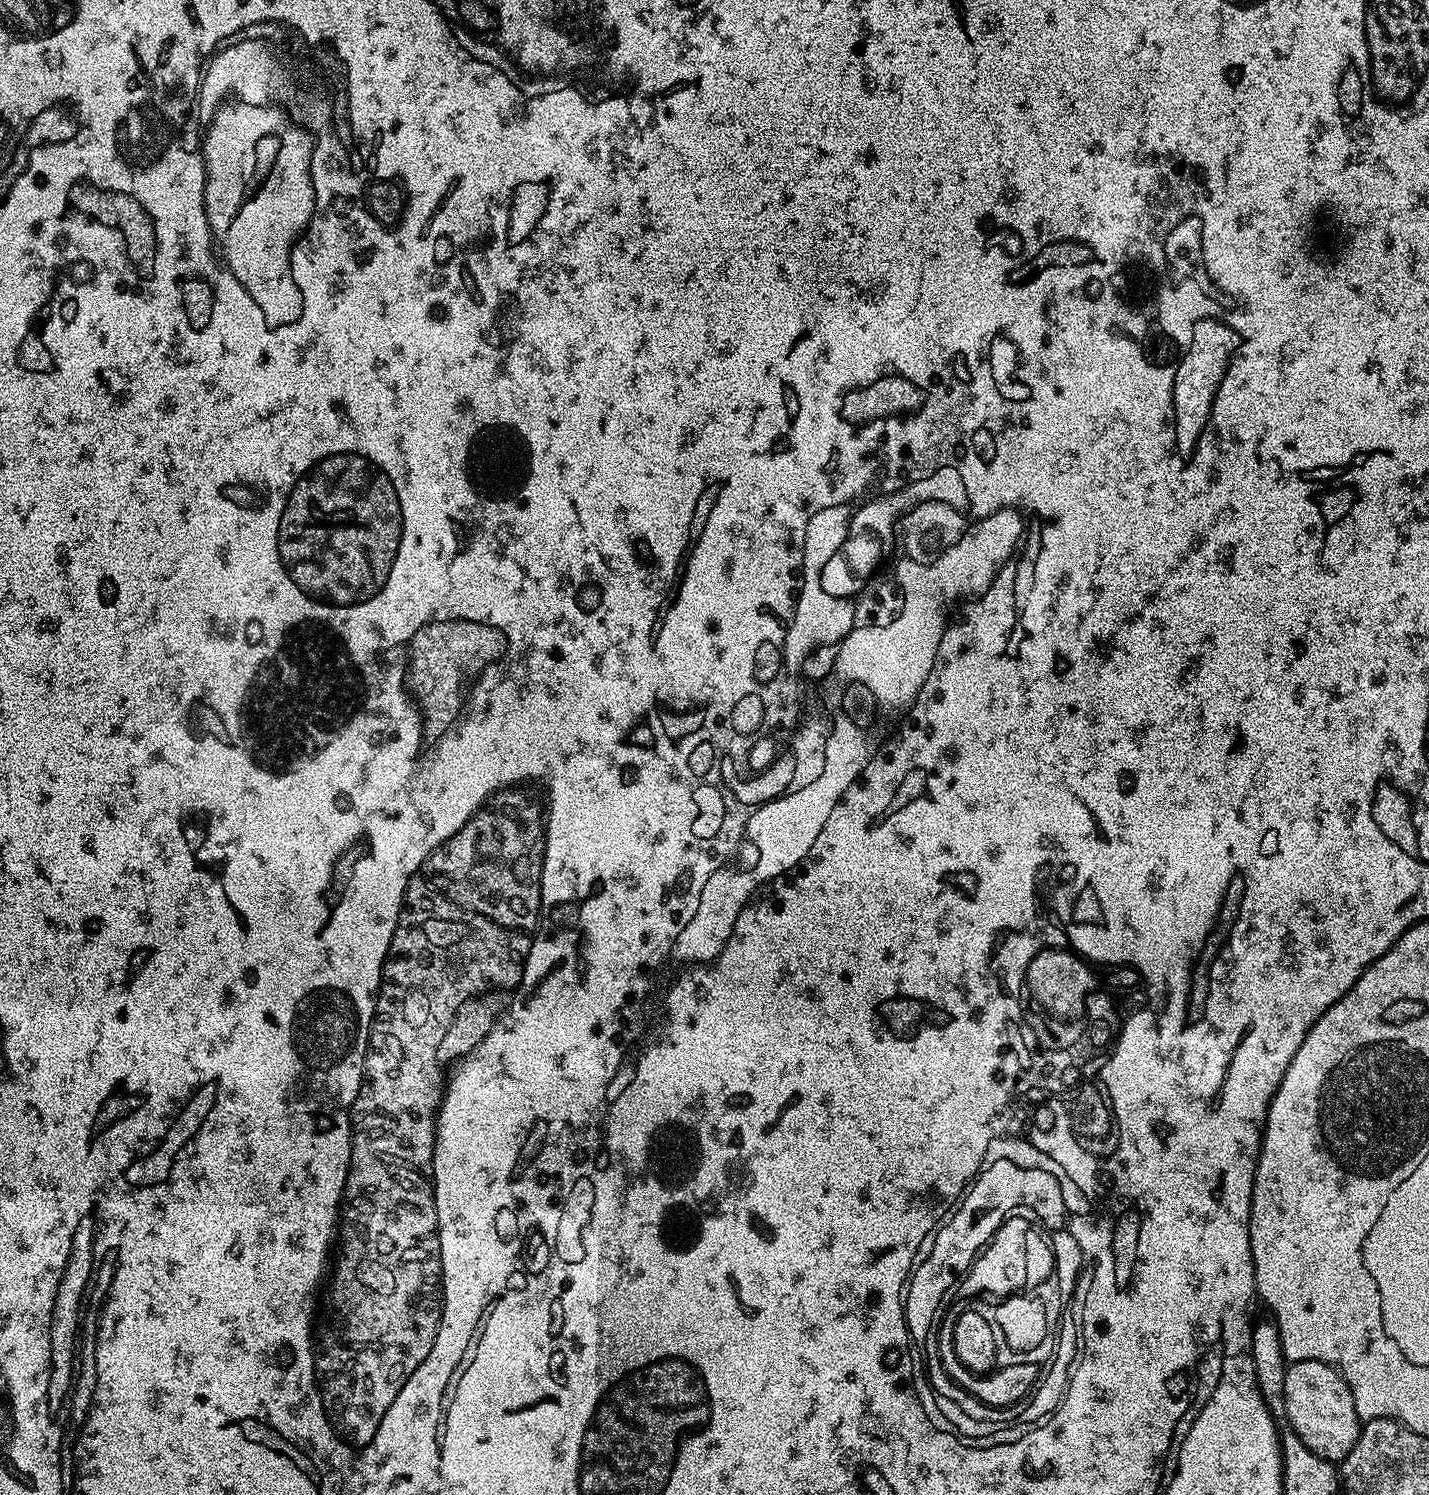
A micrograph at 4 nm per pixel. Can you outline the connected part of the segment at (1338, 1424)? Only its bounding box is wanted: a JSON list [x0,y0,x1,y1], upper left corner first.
[1283,1360,1362,1462]

